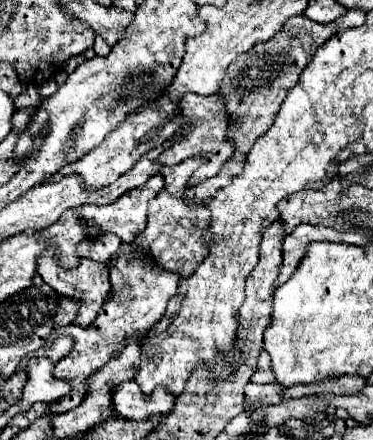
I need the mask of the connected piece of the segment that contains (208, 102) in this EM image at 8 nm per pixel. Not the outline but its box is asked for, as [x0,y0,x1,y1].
[156,93,234,185]

